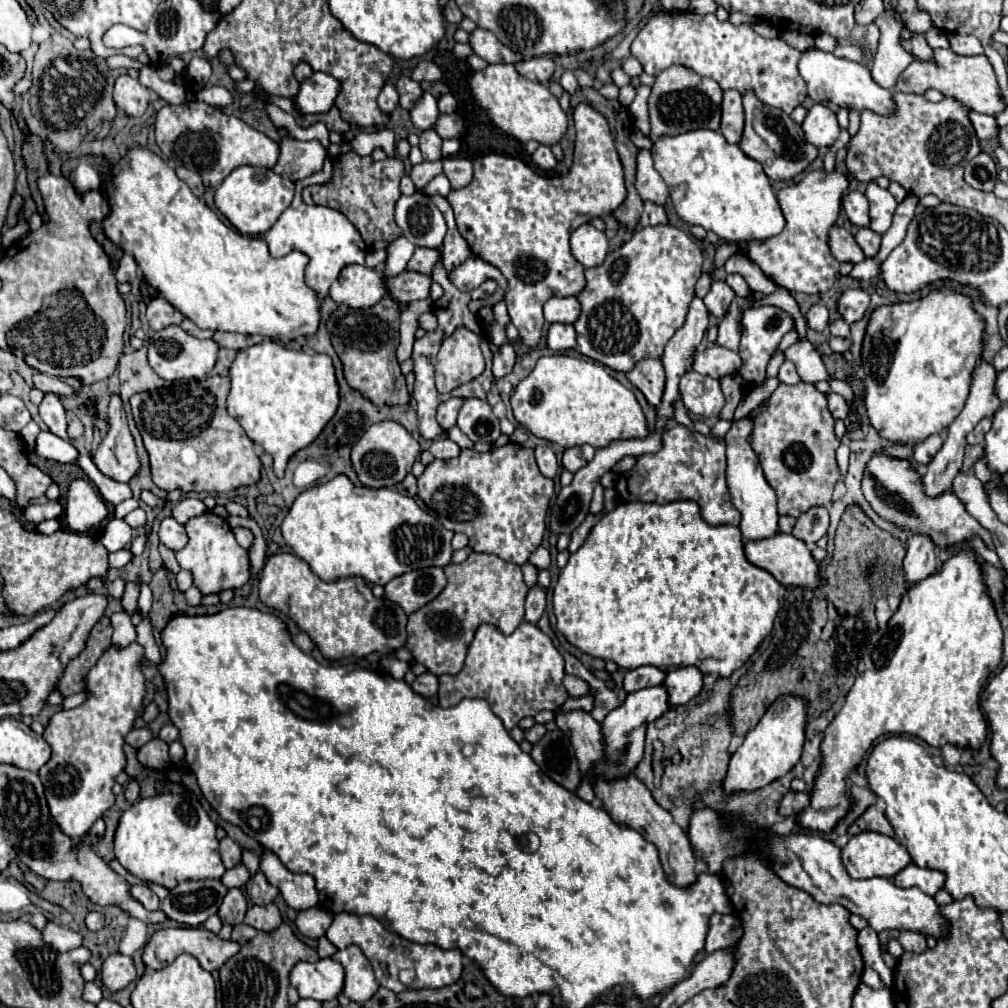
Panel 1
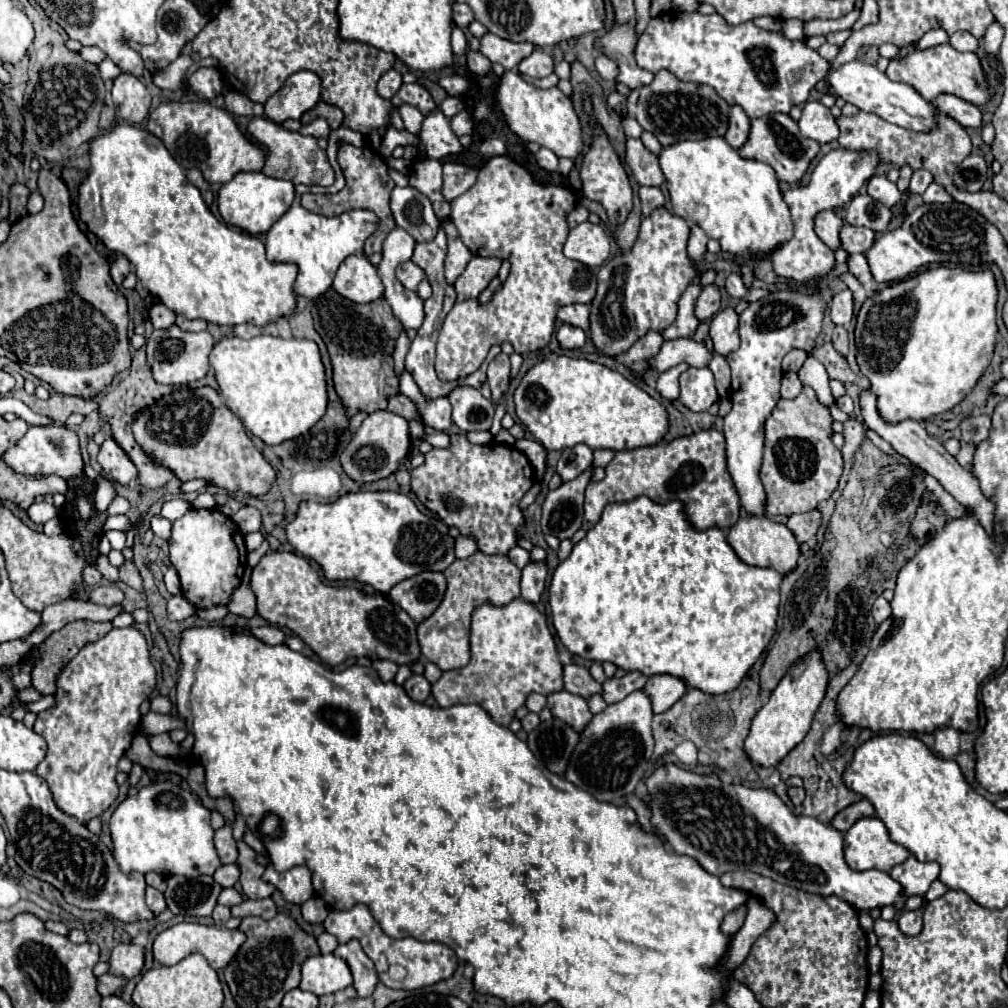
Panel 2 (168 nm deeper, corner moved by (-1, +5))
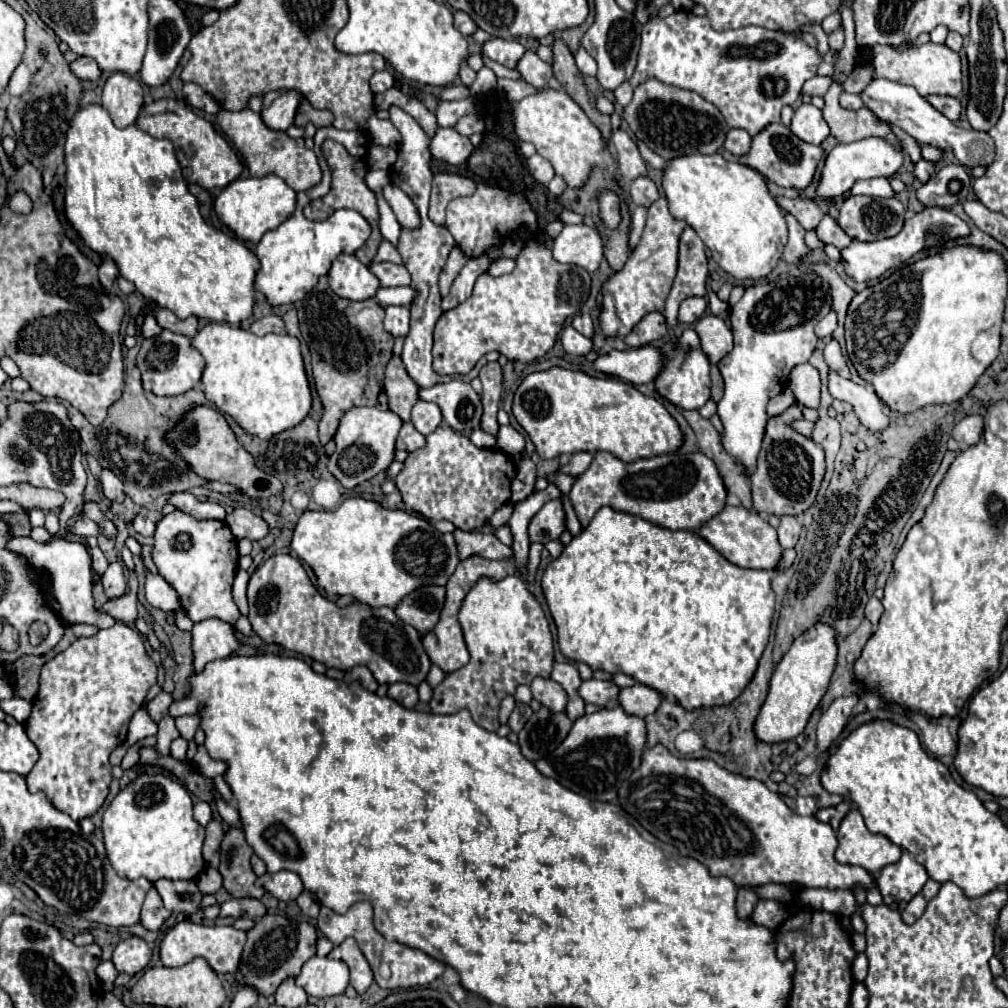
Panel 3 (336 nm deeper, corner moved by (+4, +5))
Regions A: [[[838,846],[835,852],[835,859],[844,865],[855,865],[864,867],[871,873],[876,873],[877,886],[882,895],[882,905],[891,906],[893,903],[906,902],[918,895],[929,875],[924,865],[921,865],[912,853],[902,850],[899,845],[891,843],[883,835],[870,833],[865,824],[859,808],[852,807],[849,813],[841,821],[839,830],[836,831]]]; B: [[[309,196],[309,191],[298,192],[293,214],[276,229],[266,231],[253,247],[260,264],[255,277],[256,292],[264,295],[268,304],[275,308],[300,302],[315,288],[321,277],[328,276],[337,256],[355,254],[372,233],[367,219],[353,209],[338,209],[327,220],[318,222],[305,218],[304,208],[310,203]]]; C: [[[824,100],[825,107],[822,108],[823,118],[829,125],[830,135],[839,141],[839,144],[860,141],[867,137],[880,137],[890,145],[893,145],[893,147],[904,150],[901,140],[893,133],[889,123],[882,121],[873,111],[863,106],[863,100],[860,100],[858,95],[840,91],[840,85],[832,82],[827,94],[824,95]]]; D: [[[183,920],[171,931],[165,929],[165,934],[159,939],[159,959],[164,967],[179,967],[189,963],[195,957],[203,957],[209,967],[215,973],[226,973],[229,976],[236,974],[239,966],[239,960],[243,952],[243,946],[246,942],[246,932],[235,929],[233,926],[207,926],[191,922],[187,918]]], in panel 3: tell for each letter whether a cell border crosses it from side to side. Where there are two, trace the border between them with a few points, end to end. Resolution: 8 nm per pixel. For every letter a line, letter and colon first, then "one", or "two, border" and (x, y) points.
A: two, border (903, 850), (897, 860), (887, 864), (877, 873)
B: one
C: two, border (839, 90), (837, 101), (844, 108), (856, 109), (863, 106)
D: one

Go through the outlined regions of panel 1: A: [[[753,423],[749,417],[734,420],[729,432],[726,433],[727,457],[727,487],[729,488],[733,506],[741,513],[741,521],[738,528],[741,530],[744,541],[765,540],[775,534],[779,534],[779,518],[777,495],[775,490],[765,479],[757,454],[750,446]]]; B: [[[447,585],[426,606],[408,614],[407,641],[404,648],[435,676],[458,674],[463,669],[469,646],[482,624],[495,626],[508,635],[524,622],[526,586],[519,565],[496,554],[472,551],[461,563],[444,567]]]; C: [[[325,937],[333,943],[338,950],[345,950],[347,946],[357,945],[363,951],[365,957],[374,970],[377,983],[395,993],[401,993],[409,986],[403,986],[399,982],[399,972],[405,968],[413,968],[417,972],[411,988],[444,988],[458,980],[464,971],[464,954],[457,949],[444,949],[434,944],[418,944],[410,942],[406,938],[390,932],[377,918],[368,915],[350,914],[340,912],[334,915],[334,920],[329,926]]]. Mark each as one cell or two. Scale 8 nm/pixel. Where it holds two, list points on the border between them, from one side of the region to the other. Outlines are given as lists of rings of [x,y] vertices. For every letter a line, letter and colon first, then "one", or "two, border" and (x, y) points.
A: one
B: one
C: one

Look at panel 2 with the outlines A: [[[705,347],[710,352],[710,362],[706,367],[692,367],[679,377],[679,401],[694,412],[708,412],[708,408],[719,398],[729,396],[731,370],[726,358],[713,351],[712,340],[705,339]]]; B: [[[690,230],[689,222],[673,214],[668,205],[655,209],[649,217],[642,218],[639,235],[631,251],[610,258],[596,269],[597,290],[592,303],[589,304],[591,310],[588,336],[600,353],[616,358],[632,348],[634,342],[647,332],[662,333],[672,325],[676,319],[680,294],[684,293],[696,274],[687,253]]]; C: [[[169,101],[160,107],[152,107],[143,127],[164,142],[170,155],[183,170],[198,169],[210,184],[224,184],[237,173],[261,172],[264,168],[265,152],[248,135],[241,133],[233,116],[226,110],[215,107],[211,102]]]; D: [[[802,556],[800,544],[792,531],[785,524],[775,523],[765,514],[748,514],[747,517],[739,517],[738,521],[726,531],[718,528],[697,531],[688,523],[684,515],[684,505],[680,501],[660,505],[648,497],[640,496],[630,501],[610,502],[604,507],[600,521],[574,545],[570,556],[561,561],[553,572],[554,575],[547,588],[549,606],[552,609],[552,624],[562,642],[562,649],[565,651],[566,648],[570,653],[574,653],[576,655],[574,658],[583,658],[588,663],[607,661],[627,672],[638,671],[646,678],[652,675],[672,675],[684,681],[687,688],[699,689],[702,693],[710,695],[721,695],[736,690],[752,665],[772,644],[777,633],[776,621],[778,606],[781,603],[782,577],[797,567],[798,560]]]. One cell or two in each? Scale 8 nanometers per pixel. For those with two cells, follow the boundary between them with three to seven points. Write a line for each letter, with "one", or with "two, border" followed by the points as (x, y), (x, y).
A: two, border (708, 366), (714, 377), (714, 385), (719, 397)
B: one
C: one
D: two, border (726, 531), (724, 533), (725, 540), (743, 562), (753, 566), (775, 568), (783, 575)

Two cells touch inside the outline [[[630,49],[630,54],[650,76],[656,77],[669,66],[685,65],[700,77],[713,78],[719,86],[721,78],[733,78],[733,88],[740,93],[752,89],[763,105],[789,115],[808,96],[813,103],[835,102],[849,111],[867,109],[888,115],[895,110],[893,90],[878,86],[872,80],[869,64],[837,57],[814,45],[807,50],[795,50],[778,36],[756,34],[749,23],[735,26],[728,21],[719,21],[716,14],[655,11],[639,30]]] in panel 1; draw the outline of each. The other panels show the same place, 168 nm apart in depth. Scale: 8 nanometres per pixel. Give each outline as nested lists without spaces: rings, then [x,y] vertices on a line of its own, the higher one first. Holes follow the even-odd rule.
[[[655,11],[639,30],[630,49],[630,54],[650,76],[656,77],[669,66],[685,65],[700,77],[713,78],[719,86],[721,78],[733,78],[733,88],[740,93],[752,89],[763,105],[789,115],[808,97],[805,81],[797,68],[800,50],[791,48],[778,36],[756,34],[749,23],[735,26],[728,21],[719,21],[716,14]]]
[[[811,45],[811,48],[800,51],[797,68],[799,75],[805,81],[809,99],[813,103],[827,104],[828,102],[835,102],[840,108],[845,108],[849,111],[857,110],[857,112],[862,112],[863,109],[867,109],[871,110],[872,113],[882,115],[894,113],[893,90],[878,86],[872,80],[870,66],[867,63],[837,57],[832,52],[824,52]]]

